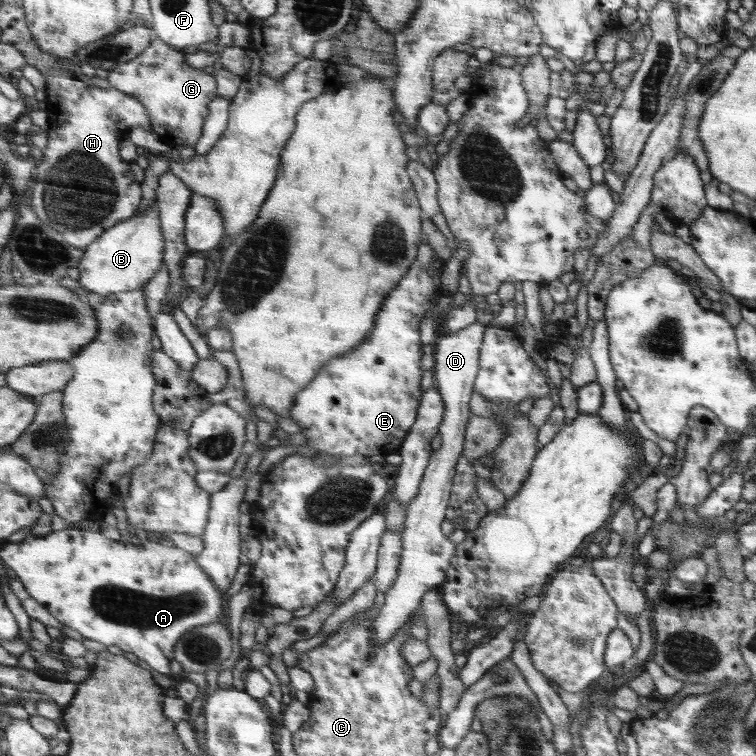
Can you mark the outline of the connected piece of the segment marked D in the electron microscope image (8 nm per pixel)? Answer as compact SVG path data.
M474 322L458 332L440 335L435 341L434 381L436 390L445 406L442 424L438 428L438 437L442 445L433 451L424 478L421 480L421 491L412 500L405 514L404 530L401 532L403 546L398 563L398 574L392 586L385 592L385 602L373 623L370 643L377 647L388 642L394 632L398 632L410 613L421 606L421 600L433 587L441 587L445 582L446 571L454 557L455 543L442 533L440 524L445 519L445 512L451 496L455 467L463 451L465 429L470 416L470 398L474 391L474 382L479 370L481 344L487 324Z

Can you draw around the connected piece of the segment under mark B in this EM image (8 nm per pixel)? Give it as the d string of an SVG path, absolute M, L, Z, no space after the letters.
M155 202L141 212L141 215L133 215L105 232L93 246L87 248L79 266L81 286L90 292L108 296L134 291L147 284L163 264L165 242L160 223L159 208Z

